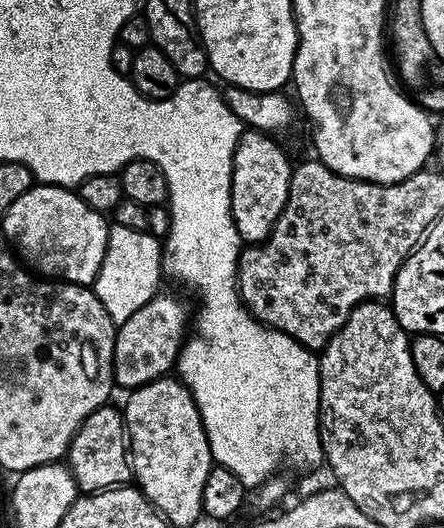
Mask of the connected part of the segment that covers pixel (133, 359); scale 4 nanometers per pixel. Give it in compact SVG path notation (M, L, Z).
M159 292L154 295L140 312L132 312L128 320L117 327L114 336L114 381L119 387L132 391L137 386L165 378L175 369L178 353L188 334L188 314L170 294Z

